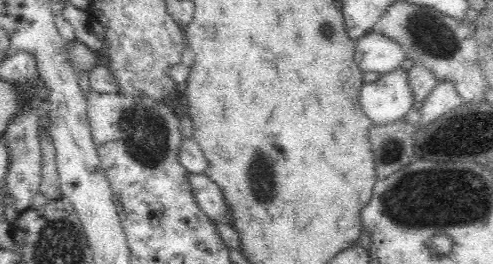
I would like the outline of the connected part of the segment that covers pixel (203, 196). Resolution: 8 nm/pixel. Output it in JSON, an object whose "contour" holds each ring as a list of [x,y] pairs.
{"contour":[[[190,174],[189,182],[193,189],[194,199],[202,213],[210,220],[222,224],[232,225],[232,216],[229,207],[225,204],[219,185],[204,174]]]}

